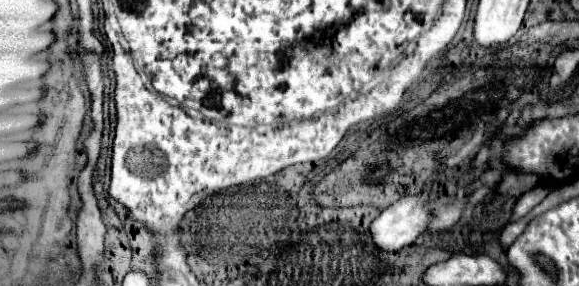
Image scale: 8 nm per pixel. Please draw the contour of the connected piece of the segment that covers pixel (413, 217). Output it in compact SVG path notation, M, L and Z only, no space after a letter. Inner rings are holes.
M406 195L384 209L370 225L372 243L380 251L400 251L412 245L426 229L430 221L428 205L438 195Z

